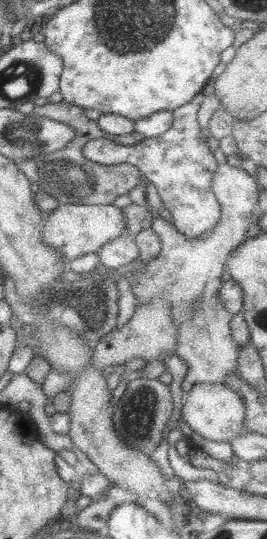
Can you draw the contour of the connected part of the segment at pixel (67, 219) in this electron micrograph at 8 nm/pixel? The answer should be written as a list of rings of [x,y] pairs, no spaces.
[[[62,204],[56,209],[46,212],[46,219],[41,229],[41,239],[59,254],[63,255],[64,261],[95,253],[104,243],[108,243],[126,232],[121,209],[108,205],[74,205]]]

